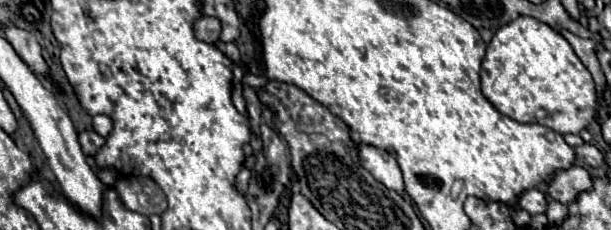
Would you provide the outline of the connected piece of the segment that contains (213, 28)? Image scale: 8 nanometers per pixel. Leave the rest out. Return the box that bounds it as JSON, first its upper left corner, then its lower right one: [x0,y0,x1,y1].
[195,17,221,43]

